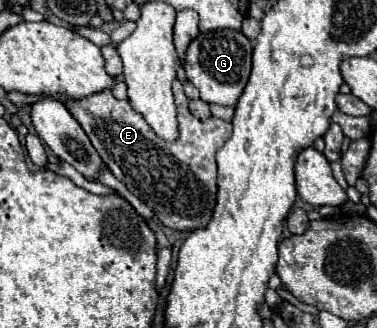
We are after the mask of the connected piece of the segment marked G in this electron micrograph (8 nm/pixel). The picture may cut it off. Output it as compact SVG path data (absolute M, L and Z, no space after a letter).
M204 31L200 33L186 51L184 71L188 81L200 91L200 99L206 103L234 107L252 69L252 43L240 31Z

